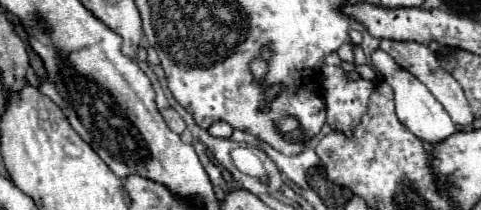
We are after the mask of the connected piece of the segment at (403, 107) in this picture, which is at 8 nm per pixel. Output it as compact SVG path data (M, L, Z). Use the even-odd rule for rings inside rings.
M376 49L372 53L372 63L374 67L384 75L384 79L388 81L388 85L394 89L394 99L396 99L396 115L398 119L422 141L438 143L448 139L452 133L456 133L456 127L450 119L450 115L446 113L446 109L436 101L436 97L428 91L428 87L424 83L420 83L410 71L406 71L404 67L400 67L388 53L384 53L382 49Z

